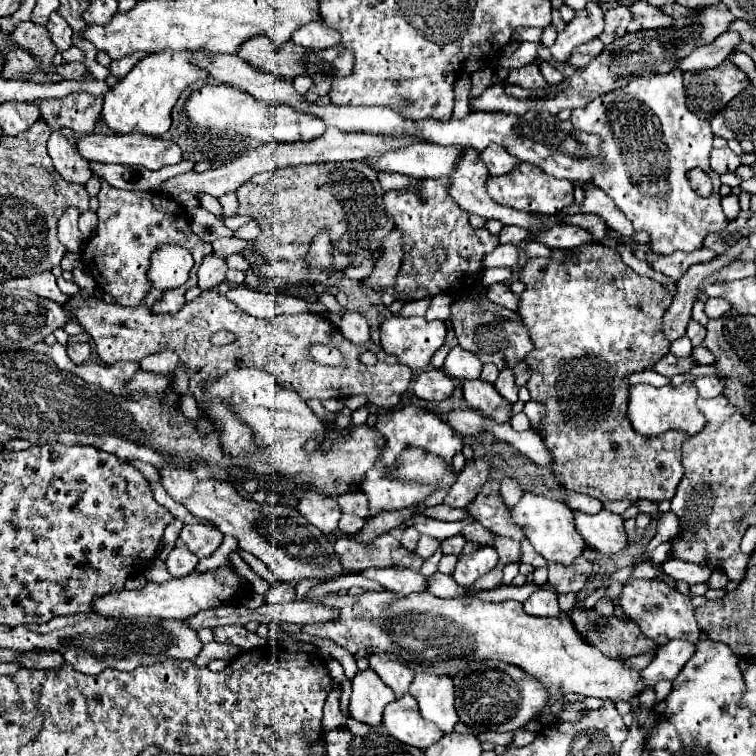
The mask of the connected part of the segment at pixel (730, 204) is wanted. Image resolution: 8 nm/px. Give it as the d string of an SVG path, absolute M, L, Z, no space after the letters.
M726 195L726 197L722 197L722 209L724 209L724 213L726 213L726 217L732 221L738 213L740 213L740 205L738 205L738 197L736 195Z

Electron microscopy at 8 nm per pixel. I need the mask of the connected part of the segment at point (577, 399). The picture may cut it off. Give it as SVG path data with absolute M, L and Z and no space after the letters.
M592 243L574 251L574 257L552 253L550 259L530 259L520 275L520 281L528 287L520 295L518 313L534 343L534 351L526 359L532 369L526 387L532 401L546 407L538 435L552 453L552 473L562 479L568 491L596 497L602 503L618 499L636 501L640 497L659 502L671 500L684 475L682 443L688 435L668 431L644 437L628 421L628 377L652 369L670 353L670 341L662 333L662 317L670 307L670 293L658 281L642 277L624 265L614 247Z

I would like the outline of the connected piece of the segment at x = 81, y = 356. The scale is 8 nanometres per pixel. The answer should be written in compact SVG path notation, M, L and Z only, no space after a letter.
M68 343L66 351L68 351L68 357L74 365L82 365L90 359L90 345L88 343Z

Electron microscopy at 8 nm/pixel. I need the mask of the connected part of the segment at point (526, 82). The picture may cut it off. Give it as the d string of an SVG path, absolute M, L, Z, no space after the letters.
M530 63L526 67L520 67L520 69L514 69L510 71L510 77L508 77L508 83L512 85L518 85L518 87L528 87L528 89L538 89L538 87L546 87L546 81L540 73L540 69Z

